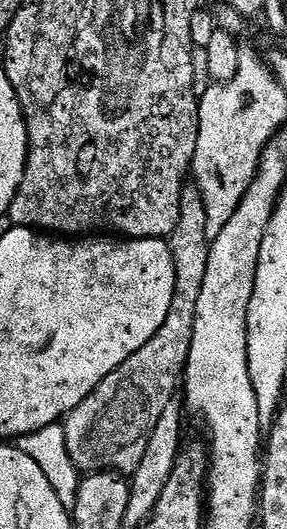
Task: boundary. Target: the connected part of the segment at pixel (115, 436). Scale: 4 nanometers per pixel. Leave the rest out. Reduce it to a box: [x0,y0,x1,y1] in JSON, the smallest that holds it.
[62,293,195,473]

